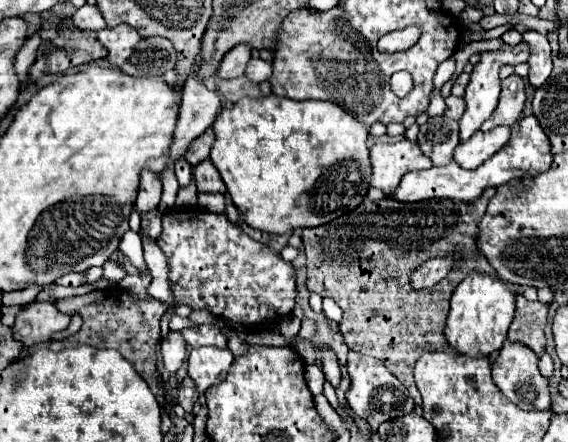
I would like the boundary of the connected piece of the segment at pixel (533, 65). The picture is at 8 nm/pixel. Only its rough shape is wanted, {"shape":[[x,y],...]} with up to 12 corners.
{"shape":[[537,31],[523,33],[531,49],[529,83],[539,89],[551,73],[551,47]]}

